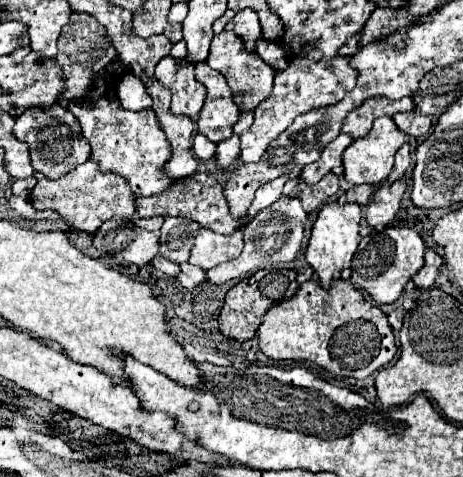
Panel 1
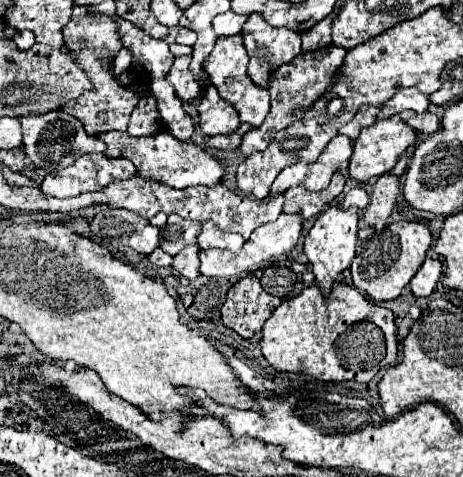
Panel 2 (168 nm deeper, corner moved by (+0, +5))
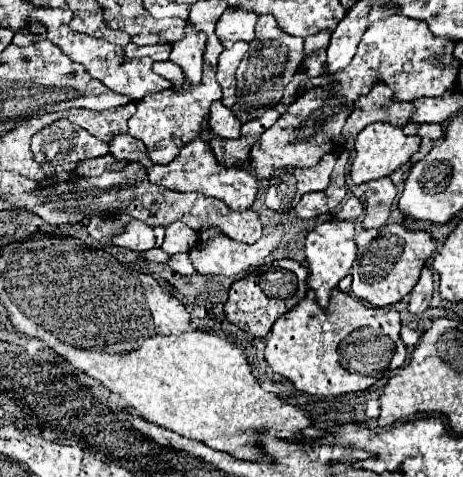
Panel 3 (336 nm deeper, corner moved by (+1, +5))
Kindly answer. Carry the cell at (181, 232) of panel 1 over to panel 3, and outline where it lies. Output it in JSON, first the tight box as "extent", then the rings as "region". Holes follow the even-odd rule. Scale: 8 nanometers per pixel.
{"extent":[162,221,198,255],"region":[[[176,221],[166,227],[166,239],[162,243],[162,249],[168,255],[186,253],[196,245],[196,241],[198,241],[198,231],[192,231],[186,223]]]}

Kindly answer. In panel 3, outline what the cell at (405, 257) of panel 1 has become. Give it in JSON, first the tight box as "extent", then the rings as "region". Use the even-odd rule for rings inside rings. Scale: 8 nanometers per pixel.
{"extent":[352,223,438,307],"region":[[[398,223],[392,227],[394,229],[390,231],[382,229],[352,265],[352,293],[374,307],[386,307],[406,297],[418,283],[422,267],[438,247],[436,239],[428,231],[410,231]]]}

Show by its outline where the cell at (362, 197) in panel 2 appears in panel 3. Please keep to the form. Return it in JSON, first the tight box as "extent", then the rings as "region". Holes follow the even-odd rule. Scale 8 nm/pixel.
{"extent":[336,197,362,221],"region":[[[350,197],[346,203],[344,203],[344,207],[338,211],[338,215],[336,215],[336,219],[350,219],[350,221],[354,221],[354,219],[358,219],[358,215],[362,213],[362,203],[356,199],[356,197]]]}

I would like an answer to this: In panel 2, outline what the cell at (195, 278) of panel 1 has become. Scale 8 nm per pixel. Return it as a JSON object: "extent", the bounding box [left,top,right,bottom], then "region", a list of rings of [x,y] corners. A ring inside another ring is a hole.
{"extent":[173,245,199,279],"region":[[[195,245],[185,247],[175,255],[173,269],[177,269],[183,277],[195,279],[199,275],[199,249]]]}

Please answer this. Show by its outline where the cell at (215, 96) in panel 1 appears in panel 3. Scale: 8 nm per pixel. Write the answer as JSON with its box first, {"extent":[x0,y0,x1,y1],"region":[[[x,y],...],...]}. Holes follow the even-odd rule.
{"extent":[208,101,240,139],"region":[[[216,101],[212,105],[208,125],[210,125],[210,131],[218,137],[224,137],[224,139],[238,139],[240,137],[240,121],[220,101]]]}

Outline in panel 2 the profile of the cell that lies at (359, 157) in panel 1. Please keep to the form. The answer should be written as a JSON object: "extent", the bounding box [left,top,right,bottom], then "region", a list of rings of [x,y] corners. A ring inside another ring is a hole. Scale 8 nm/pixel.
{"extent":[349,115,417,183],"region":[[[399,115],[375,121],[371,127],[361,129],[359,137],[353,141],[353,155],[349,159],[349,175],[353,179],[365,183],[371,177],[379,177],[379,175],[389,173],[395,167],[399,155],[403,155],[403,151],[409,145],[413,145],[415,139],[417,139],[415,131],[407,123],[403,123]]]}

